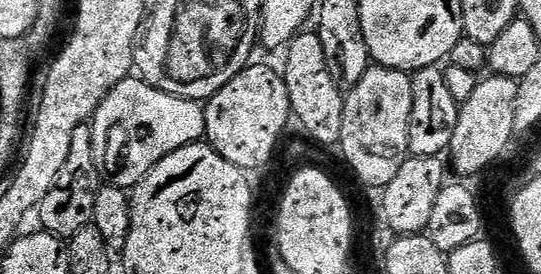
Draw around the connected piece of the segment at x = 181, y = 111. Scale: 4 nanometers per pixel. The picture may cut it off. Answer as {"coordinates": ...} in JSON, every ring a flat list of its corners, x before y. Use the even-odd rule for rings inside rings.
{"coordinates":[[139,76,123,78,111,92,104,97,90,119,92,127,92,147,101,163,108,162,106,178,111,185,121,186,131,191,147,174,170,152,178,152,178,148,186,148,190,144,201,141,205,137,206,116,204,106,199,101,190,98,179,98,173,94,154,88,149,82],[112,150,120,153,120,158,112,158]]}

